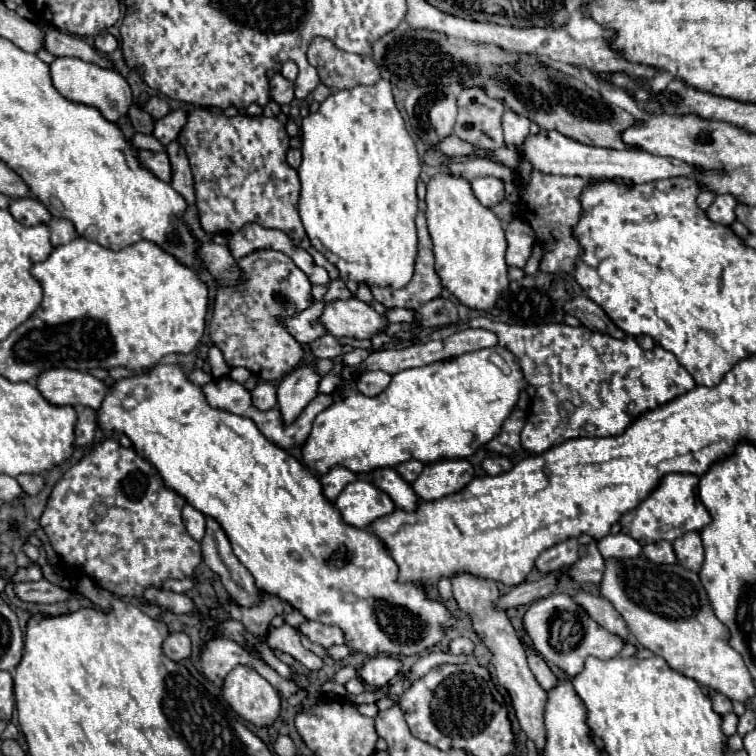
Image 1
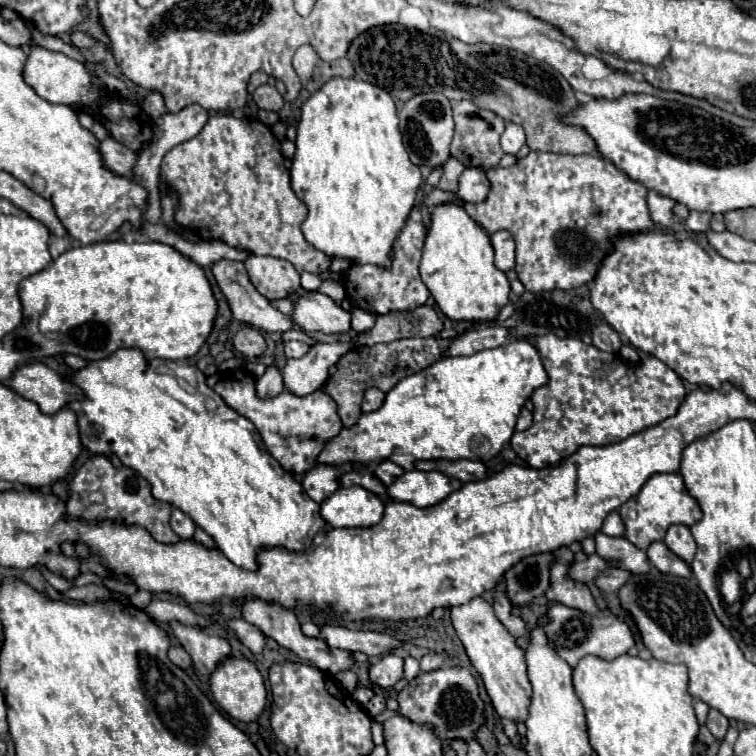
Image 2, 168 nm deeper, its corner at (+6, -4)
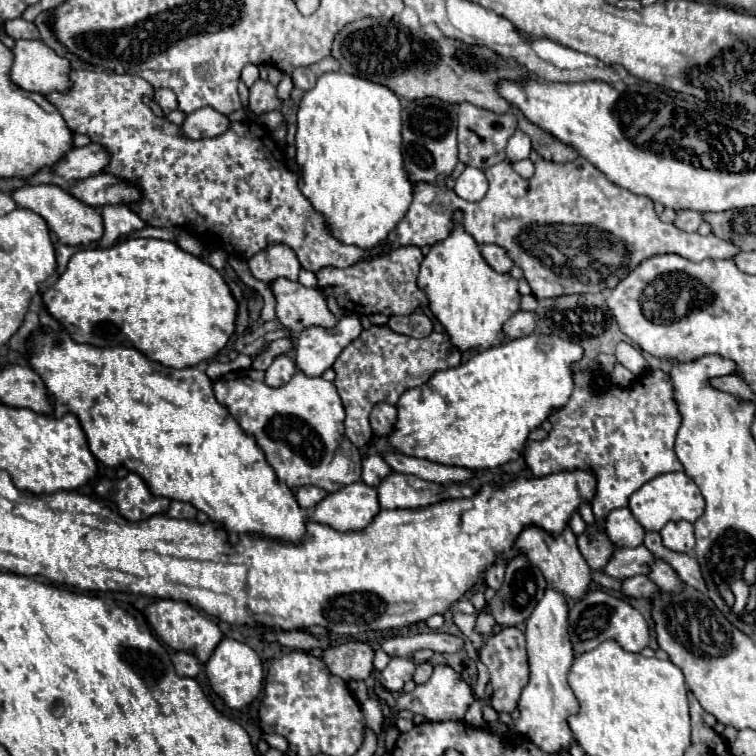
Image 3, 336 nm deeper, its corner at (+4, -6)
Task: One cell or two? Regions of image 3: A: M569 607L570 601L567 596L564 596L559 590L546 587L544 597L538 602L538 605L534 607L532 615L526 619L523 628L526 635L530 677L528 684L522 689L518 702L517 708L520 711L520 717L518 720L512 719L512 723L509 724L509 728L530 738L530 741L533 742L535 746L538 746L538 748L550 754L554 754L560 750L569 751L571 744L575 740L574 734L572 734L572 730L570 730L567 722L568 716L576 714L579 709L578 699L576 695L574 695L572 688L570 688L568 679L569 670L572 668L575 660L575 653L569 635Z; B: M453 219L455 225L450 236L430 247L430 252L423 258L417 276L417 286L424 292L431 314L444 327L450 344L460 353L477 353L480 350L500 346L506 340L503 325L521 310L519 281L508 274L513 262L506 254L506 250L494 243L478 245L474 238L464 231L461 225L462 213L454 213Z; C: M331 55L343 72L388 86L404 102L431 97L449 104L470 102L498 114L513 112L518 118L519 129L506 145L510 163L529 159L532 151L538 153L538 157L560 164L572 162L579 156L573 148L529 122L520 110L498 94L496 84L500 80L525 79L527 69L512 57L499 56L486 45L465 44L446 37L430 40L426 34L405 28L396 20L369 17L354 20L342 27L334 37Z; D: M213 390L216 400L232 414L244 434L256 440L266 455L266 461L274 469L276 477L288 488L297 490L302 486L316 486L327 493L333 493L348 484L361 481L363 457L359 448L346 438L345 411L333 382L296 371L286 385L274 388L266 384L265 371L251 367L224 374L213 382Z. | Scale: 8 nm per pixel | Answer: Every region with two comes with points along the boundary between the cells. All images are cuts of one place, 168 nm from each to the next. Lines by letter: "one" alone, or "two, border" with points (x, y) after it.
A: one
B: two, border (481, 245), (479, 248), (481, 257), (495, 271), (507, 273)
C: two, border (519, 129), (530, 138), (533, 150)
D: one

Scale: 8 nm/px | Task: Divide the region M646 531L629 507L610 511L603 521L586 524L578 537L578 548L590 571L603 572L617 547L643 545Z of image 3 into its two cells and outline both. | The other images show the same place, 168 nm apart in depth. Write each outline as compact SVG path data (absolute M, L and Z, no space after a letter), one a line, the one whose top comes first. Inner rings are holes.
M629 507L610 511L603 520L606 533L616 547L636 547L643 545L646 531L636 520Z
M596 520L592 524L586 524L586 528L582 534L577 535L578 548L586 560L590 571L603 572L607 562L610 561L616 545L610 541L608 533L606 533L605 523Z

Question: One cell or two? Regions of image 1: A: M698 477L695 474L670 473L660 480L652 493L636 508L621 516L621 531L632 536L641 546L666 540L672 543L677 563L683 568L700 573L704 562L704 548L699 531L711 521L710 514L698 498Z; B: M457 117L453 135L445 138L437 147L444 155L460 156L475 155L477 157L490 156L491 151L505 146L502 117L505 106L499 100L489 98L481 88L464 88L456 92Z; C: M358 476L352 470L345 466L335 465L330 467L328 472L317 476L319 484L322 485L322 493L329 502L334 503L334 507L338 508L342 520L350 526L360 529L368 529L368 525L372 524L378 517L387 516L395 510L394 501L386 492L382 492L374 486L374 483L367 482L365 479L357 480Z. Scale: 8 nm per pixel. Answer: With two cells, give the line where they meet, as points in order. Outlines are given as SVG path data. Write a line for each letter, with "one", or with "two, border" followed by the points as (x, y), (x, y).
A: two, border (698, 532), (693, 530), (686, 531), (671, 542)
B: two, border (453, 135), (455, 134), (472, 146), (480, 147), (490, 152)
C: two, border (356, 479), (348, 483), (339, 492), (334, 502)

